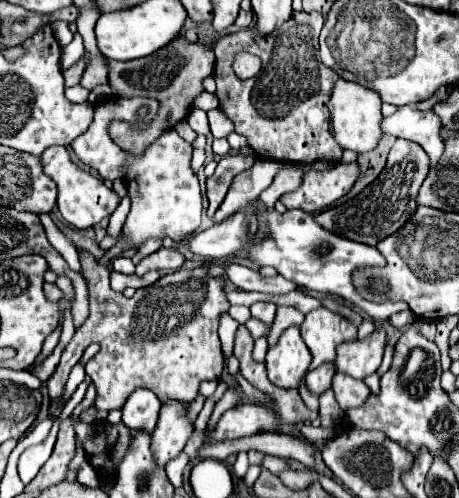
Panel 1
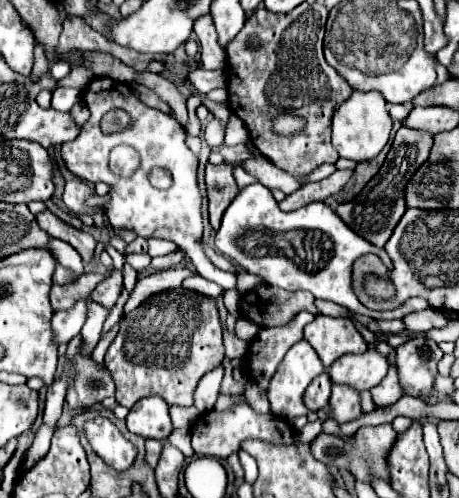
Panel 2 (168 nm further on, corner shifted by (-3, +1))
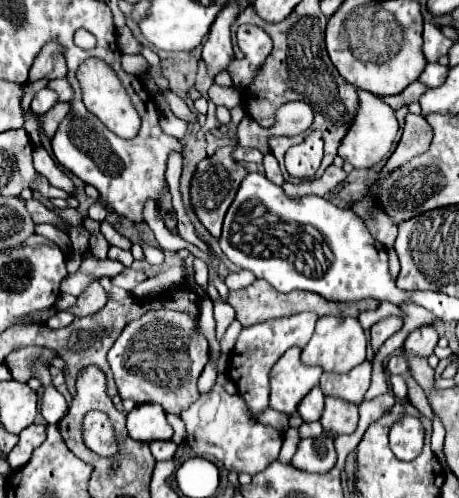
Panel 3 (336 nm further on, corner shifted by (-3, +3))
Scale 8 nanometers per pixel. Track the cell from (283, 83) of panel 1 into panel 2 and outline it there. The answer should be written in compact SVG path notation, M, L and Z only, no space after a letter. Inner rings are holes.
M302 2L288 14L272 14L266 8L258 8L244 24L244 28L238 32L238 36L226 46L226 74L228 74L228 108L232 114L236 114L248 128L252 144L276 166L284 168L286 172L294 174L296 178L302 178L310 174L316 166L328 162L336 164L338 152L334 150L330 142L330 124L334 110L352 94L352 88L344 82L344 78L326 64L322 54L322 38L324 38L324 26L326 26L328 10L320 4L308 4ZM250 36L258 38L258 46L250 46ZM280 114L294 114L306 120L304 130L284 136L276 134L274 130L274 118Z

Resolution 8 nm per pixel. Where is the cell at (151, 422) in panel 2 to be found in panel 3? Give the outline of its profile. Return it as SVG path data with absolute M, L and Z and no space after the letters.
M138 404L128 414L128 434L138 442L170 440L172 426L166 422L166 414L158 404Z

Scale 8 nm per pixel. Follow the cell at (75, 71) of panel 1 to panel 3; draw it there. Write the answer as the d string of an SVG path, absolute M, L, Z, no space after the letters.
M66 78L50 80L50 82L48 82L48 88L50 88L50 90L56 90L60 102L68 102L68 100L72 98L72 88L70 88L70 84L68 84Z

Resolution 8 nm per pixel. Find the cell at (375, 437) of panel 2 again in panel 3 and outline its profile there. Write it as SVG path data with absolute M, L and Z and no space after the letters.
M328 436L318 438L306 438L298 444L298 450L292 458L292 466L304 472L330 472L336 464L336 450L334 442Z

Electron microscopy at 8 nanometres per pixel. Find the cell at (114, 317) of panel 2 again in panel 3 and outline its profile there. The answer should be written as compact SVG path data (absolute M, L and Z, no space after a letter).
M126 268L124 270L124 274L118 274L118 276L114 276L112 278L112 284L114 286L120 286L120 288L124 288L124 290L134 290L140 282L144 282L146 280L146 274L142 272L142 270L134 270L134 268Z

